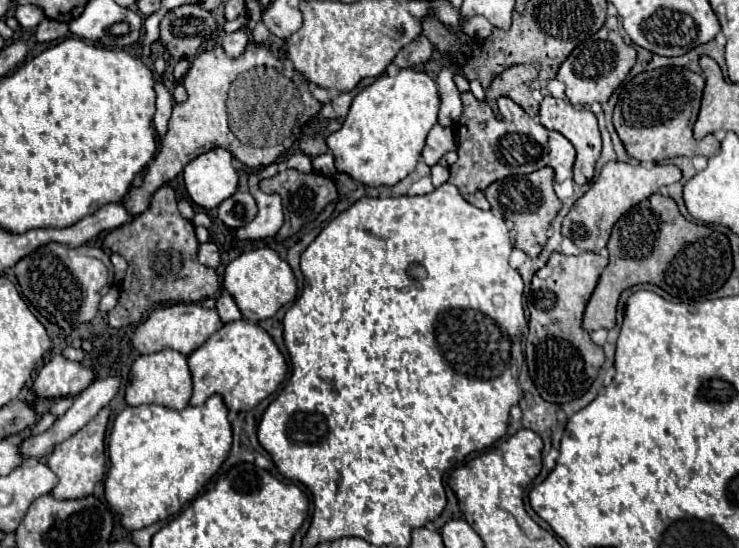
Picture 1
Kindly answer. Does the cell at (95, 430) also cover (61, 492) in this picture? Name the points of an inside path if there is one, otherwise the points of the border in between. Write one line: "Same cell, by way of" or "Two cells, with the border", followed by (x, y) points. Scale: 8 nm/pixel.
Same cell, by way of (74, 445)

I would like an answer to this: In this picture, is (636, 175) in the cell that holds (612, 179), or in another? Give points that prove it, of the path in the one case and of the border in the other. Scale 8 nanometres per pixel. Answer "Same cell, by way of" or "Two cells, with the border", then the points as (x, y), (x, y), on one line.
Same cell, by way of (626, 181)

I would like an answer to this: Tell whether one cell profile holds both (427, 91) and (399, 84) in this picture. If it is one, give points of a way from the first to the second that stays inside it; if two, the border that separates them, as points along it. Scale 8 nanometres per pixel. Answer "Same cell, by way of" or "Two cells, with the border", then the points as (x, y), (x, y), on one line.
Same cell, by way of (413, 90)

